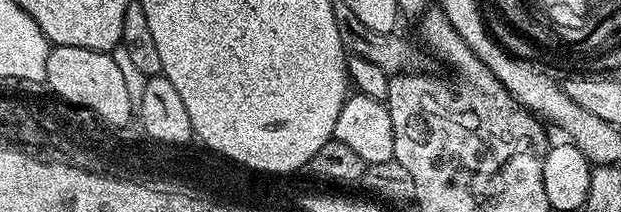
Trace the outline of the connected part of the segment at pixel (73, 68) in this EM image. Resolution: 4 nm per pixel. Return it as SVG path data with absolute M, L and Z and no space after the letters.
M63 45L53 47L47 57L47 73L44 82L49 83L49 87L58 100L72 104L76 108L86 108L93 114L100 113L106 119L112 120L116 129L123 129L129 123L129 118L134 118L135 108L131 105L131 97L127 97L127 84L123 81L123 72L119 70L119 65L115 65L112 54L107 51L96 51L95 49L79 49L75 45Z

